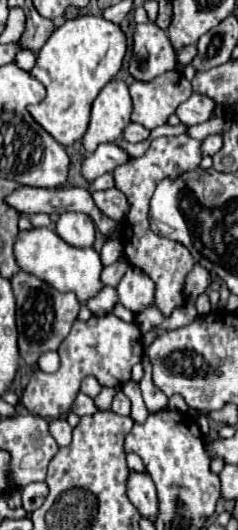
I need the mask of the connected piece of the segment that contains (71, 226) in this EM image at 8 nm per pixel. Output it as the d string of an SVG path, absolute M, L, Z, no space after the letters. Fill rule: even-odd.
M66 212L56 222L58 236L76 248L88 248L94 244L96 238L96 226L90 216L84 216L82 212Z

